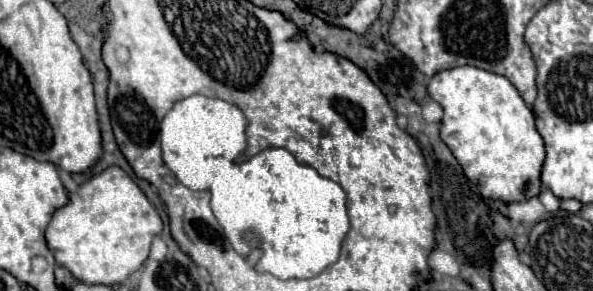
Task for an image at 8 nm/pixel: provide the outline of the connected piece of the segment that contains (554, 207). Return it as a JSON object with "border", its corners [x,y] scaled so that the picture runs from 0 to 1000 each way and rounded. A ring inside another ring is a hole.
{"border":[[[914,649],[911,656],[911,670],[907,670],[907,684],[911,684],[911,698],[921,711],[921,725],[927,725],[927,732],[938,732],[938,725],[944,725],[944,684],[931,663],[931,656],[924,656],[924,649]]]}

